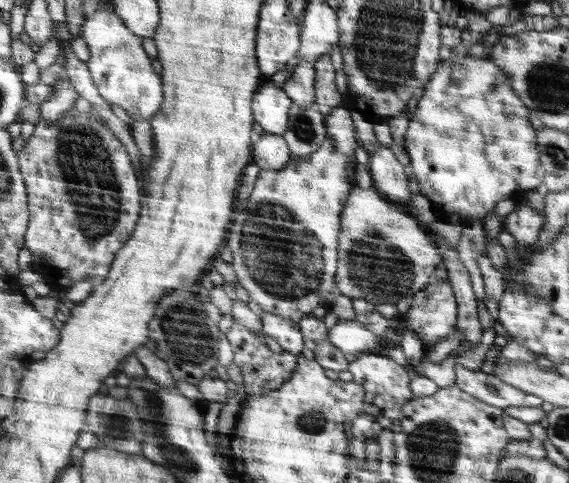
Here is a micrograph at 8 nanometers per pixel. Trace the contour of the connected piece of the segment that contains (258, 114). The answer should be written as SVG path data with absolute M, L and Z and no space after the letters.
M269 81L254 96L255 122L267 133L282 135L287 128L292 100Z

